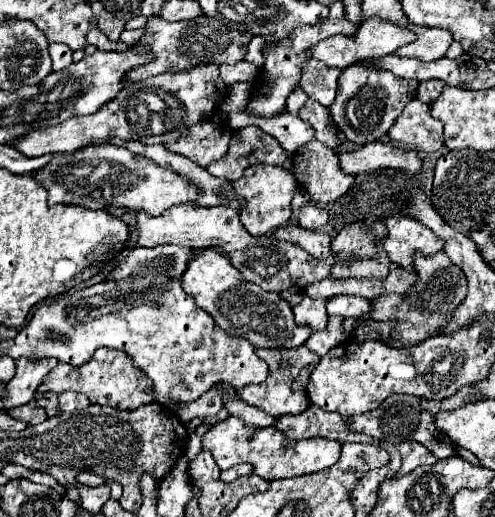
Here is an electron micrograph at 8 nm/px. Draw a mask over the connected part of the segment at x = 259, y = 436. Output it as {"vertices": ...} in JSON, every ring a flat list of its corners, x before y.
{"vertices":[[229,416,227,420,215,424,203,436,203,448,213,450,215,462,221,470,247,462,253,466,253,474,261,476,267,482,273,482,279,478,295,478,295,476,303,476,303,474,313,474,323,468,329,468,339,460,339,450,341,450,337,440,307,438,307,440,291,442,277,428,255,428,235,416]]}

